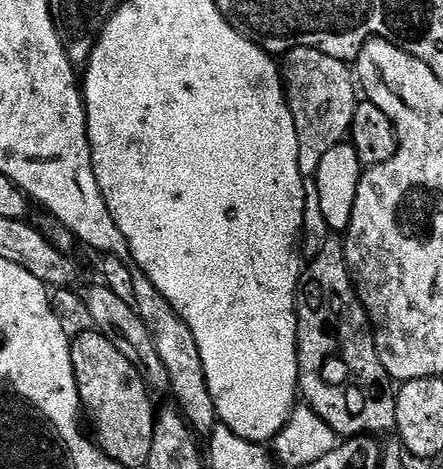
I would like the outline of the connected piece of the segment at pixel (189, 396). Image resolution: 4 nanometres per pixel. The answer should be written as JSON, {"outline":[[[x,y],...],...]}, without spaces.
{"outline":[[[133,270],[133,293],[135,312],[141,317],[141,321],[145,321],[145,329],[149,329],[149,337],[157,347],[157,357],[161,357],[161,365],[165,365],[165,373],[169,373],[169,389],[171,393],[175,393],[178,408],[196,436],[210,436],[217,416],[213,397],[209,393],[209,381],[205,377],[205,365],[201,361],[201,349],[197,349],[197,341],[193,341],[189,325],[185,325],[177,309],[173,309],[173,305],[169,305],[169,301],[161,297],[161,289],[157,289],[153,281],[149,281],[144,271]]]}

